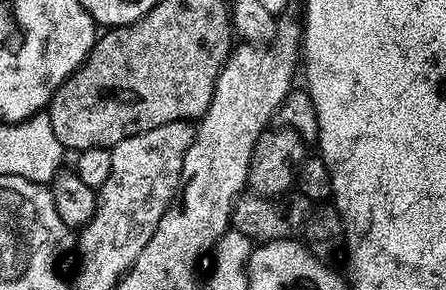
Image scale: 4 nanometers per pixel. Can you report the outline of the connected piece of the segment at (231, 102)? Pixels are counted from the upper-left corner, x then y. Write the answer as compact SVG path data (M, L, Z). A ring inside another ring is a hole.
M276 33L270 39L271 46L267 44L243 44L236 45L232 49L227 63L221 68L217 76L217 84L213 92L213 100L209 108L198 119L194 127L195 139L189 144L183 161L183 177L181 179L181 201L177 208L164 214L149 244L143 250L141 256L145 260L145 266L157 268L157 270L189 270L189 266L200 265L199 257L214 247L215 241L229 228L231 209L235 206L235 199L244 193L247 186L247 172L250 166L250 156L260 135L268 127L267 122L276 117L279 106L292 90L291 77L295 74L295 61L301 58L301 42L298 37L291 34Z

